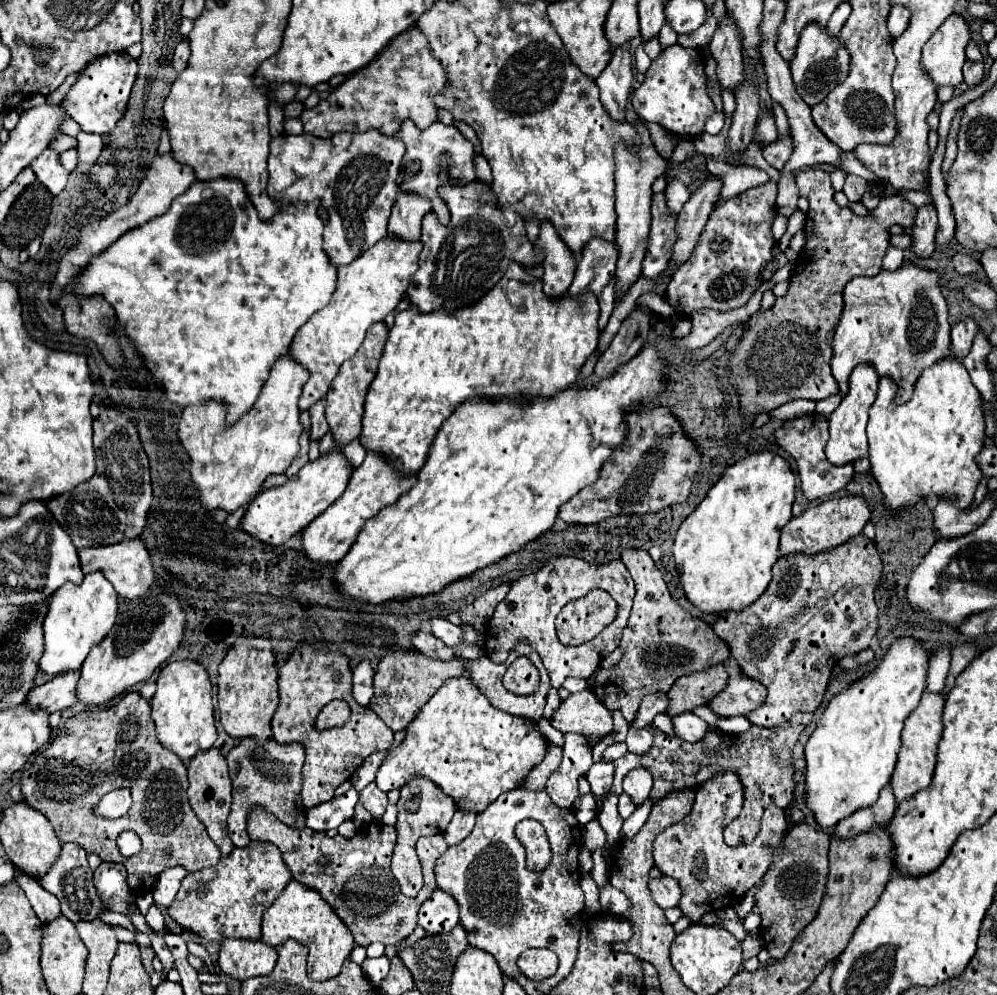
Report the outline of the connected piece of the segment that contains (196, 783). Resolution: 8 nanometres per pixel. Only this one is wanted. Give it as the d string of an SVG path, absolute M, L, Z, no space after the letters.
M211 747L207 751L199 751L191 761L189 761L189 803L195 811L195 815L199 815L201 823L205 825L209 837L215 841L215 845L221 849L223 855L227 855L229 851L233 851L233 841L227 835L227 815L229 815L229 807L231 807L231 779L229 779L229 769L227 769L227 761L221 753L221 749Z

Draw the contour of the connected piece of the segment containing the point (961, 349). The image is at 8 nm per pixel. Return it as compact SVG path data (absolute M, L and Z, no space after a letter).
M963 317L951 327L951 345L953 345L951 353L957 359L963 359L967 355L967 349L971 349L971 341L975 333L977 333L977 325L973 317Z

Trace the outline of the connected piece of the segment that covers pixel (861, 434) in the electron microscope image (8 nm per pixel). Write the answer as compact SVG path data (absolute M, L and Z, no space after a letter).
M865 363L865 365L859 365L853 369L851 377L849 377L849 391L843 395L843 401L841 405L831 413L829 417L829 443L825 447L825 453L827 453L827 459L833 463L833 465L843 465L843 463L851 463L859 457L865 457L867 455L867 421L869 421L869 409L877 397L877 383L879 383L879 377L877 377L877 371Z

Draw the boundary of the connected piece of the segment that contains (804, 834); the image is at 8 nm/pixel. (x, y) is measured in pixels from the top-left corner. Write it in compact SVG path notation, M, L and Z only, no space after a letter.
M807 823L795 825L787 839L785 851L775 857L775 863L765 873L765 883L757 889L755 901L761 913L761 937L773 959L783 959L793 943L793 939L805 929L805 925L815 919L821 899L825 895L825 883L829 873L829 835L817 831Z

